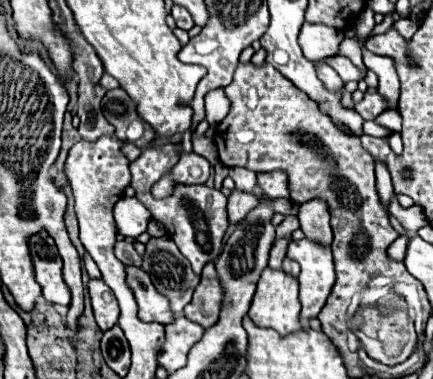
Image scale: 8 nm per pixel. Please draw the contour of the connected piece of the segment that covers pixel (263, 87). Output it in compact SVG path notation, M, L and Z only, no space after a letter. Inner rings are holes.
M239 63L233 83L225 87L225 93L231 99L231 111L217 125L215 135L221 163L227 167L245 167L255 173L281 169L289 175L291 199L295 203L301 205L315 197L329 203L337 283L317 319L329 339L347 339L347 307L371 277L387 275L395 281L411 281L405 263L393 261L387 255L387 247L399 233L391 227L387 209L379 201L373 157L363 151L357 135L341 131L303 91L269 63L259 67Z

